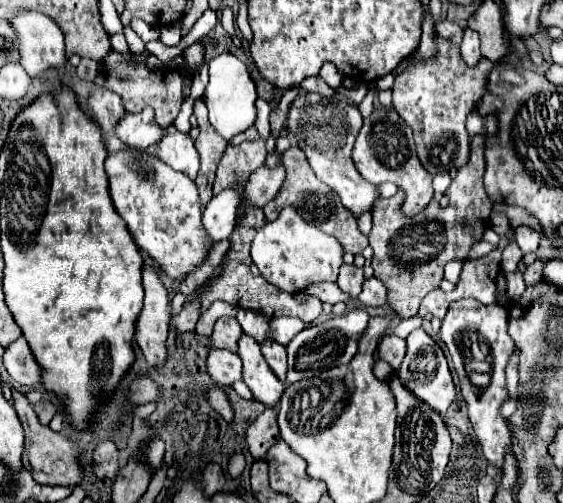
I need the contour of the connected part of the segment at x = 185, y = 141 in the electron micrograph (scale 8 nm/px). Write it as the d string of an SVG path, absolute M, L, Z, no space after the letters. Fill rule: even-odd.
M178 130L168 132L168 140L164 138L160 142L160 154L162 162L170 164L174 170L184 172L188 178L196 178L196 172L200 168L198 150L194 148L194 140L190 134L182 134Z

